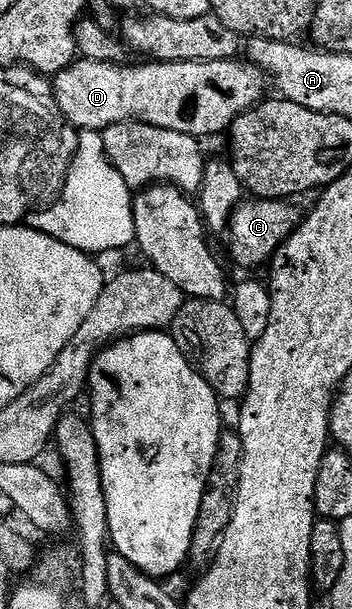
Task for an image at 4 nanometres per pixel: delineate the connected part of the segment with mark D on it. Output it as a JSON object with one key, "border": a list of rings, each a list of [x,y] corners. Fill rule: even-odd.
{"border":[[[77,59],[60,73],[54,74],[53,88],[59,110],[65,119],[76,129],[107,129],[110,125],[136,121],[153,127],[161,127],[169,131],[181,131],[181,135],[189,135],[196,139],[215,137],[218,133],[226,134],[231,124],[250,109],[264,100],[263,92],[267,89],[269,78],[260,69],[243,59],[230,61],[156,61],[151,65],[114,65],[113,63],[97,63]]]}

